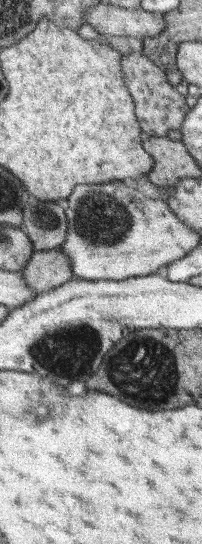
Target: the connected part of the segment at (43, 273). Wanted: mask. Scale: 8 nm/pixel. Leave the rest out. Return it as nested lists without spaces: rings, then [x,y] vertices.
[[[63,247],[34,251],[31,261],[19,272],[26,285],[39,294],[58,288],[72,279],[72,262]]]

